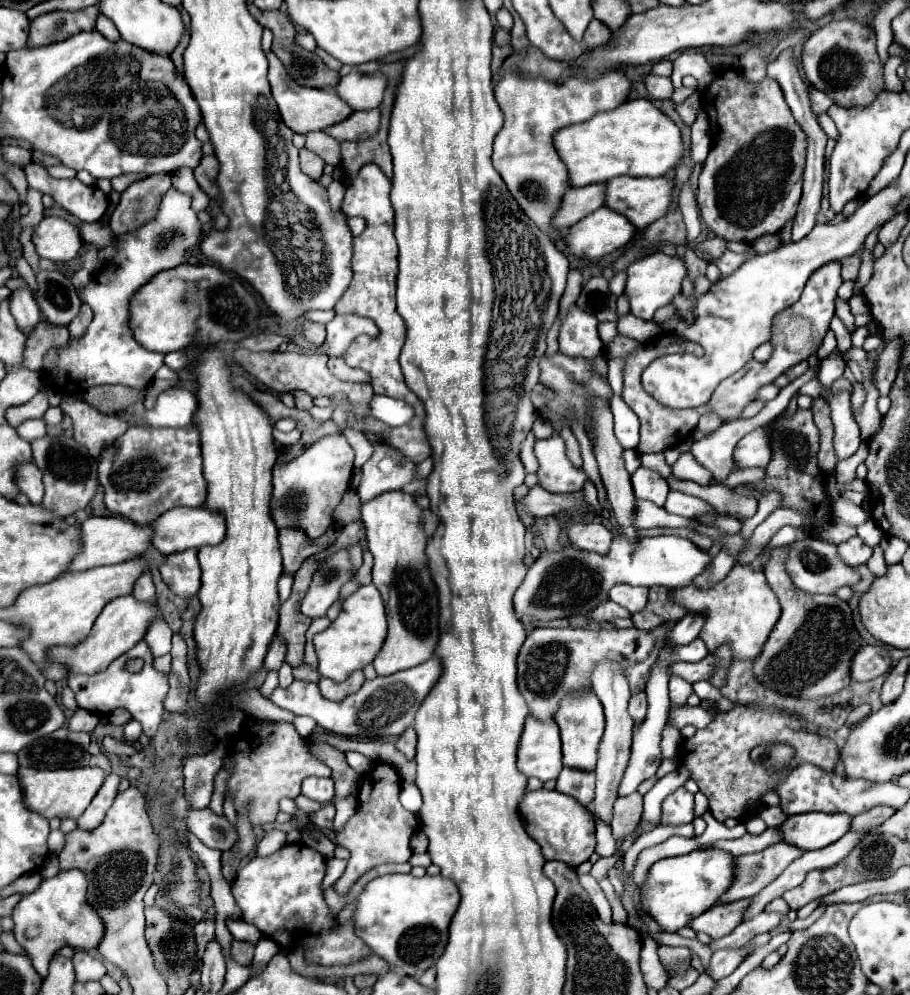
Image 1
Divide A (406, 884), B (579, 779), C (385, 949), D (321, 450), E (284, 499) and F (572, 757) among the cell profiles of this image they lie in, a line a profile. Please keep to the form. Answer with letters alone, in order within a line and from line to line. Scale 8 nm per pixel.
A C
B
D E
F

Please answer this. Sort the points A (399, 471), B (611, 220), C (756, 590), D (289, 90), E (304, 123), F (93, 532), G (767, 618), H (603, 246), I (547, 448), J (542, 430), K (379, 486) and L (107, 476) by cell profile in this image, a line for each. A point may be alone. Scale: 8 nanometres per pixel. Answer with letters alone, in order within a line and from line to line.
A K
B H
C G
D E
F
I
J
L

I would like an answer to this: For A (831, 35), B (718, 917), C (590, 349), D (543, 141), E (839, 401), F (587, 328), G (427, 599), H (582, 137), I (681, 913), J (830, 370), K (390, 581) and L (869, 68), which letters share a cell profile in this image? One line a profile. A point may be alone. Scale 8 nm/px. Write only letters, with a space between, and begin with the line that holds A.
A L
B
C F
D
E
G K
H
I
J

